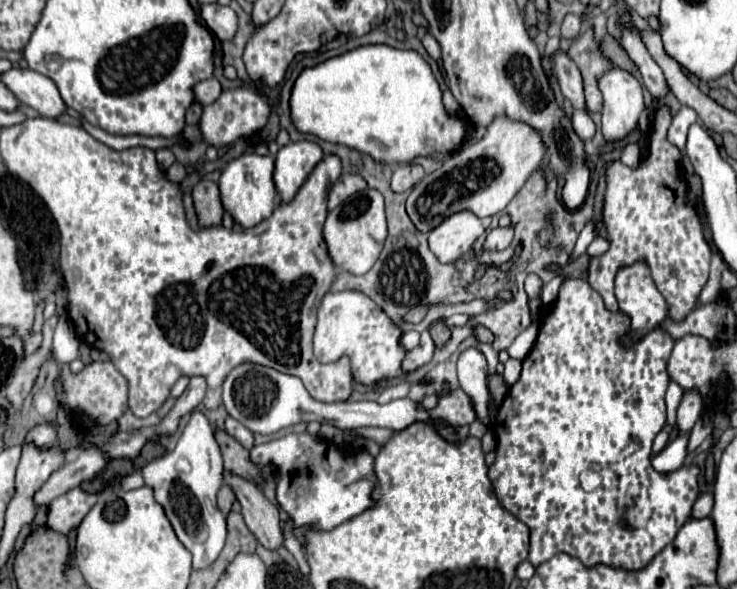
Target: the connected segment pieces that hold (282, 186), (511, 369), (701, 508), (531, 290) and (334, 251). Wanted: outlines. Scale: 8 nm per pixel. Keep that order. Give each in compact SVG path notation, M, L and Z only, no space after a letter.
M297 141L279 149L275 155L273 183L281 201L291 201L291 197L295 197L295 189L303 185L307 173L319 163L319 157L323 157L323 151L313 141Z
M509 359L505 363L505 371L503 371L503 377L509 385L513 385L517 379L519 379L519 373L521 373L521 361L517 359Z
M703 493L703 495L693 503L691 519L709 517L709 515L711 515L711 509L713 509L713 493Z
M535 273L527 275L527 279L525 279L525 293L527 293L527 297L539 297L541 289L543 289L543 281Z
M363 189L351 195L343 205L329 211L327 221L323 225L323 239L327 243L329 257L337 271L347 271L353 275L365 275L383 249L387 237L387 221L385 221L385 207L383 195L375 189Z

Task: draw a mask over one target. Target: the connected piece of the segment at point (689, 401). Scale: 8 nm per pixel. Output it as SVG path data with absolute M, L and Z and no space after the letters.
M695 389L685 391L685 395L683 395L681 403L679 403L679 409L677 409L677 429L679 429L679 435L691 433L693 425L701 417L701 411L703 411L703 401L701 401L699 393Z

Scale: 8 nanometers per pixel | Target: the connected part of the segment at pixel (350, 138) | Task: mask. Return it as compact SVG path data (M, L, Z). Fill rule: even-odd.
M363 45L305 67L291 89L289 111L299 133L311 133L323 141L353 147L381 163L409 163L419 155L443 159L463 145L467 133L467 121L461 115L449 115L445 111L441 89L427 61L417 51L403 51L389 45Z

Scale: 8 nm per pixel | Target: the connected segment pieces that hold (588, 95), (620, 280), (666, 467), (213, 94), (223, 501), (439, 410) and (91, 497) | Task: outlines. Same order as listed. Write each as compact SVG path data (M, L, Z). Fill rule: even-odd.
M587 29L583 35L579 35L577 39L573 39L571 47L569 47L569 57L577 63L577 67L583 73L583 81L585 81L585 99L587 99L587 109L591 113L601 111L603 107L603 97L601 91L597 87L597 81L603 73L607 73L609 69L613 69L613 63L609 59L603 57L599 43L593 37L593 29Z
M637 261L633 265L625 265L617 271L617 275L615 275L615 297L617 297L617 303L619 303L619 311L629 317L633 329L643 329L647 333L655 327L661 327L663 321L669 315L667 301L657 291L657 287L651 279L649 267L643 261Z
M689 435L687 437L677 437L673 441L669 441L661 453L657 453L653 457L653 469L659 471L659 473L671 473L671 471L677 471L685 457L687 457L687 441L689 441Z
M217 79L199 81L199 83L193 87L193 95L195 95L195 101L201 103L203 107L205 107L205 105L211 105L211 103L221 95L221 85L219 85Z
M223 485L223 487L219 489L219 493L217 493L217 507L221 509L223 515L227 515L227 513L231 511L233 501L235 501L235 493L233 493L233 489L231 489L229 485Z
M445 387L437 395L437 399L439 399L437 405L433 409L429 409L427 413L429 413L429 417L441 417L447 427L469 425L476 420L475 411L471 409L471 401L461 389Z
M79 487L69 489L49 505L47 513L47 527L67 535L71 529L75 529L81 519L89 513L89 509L97 503L101 493L85 493Z

